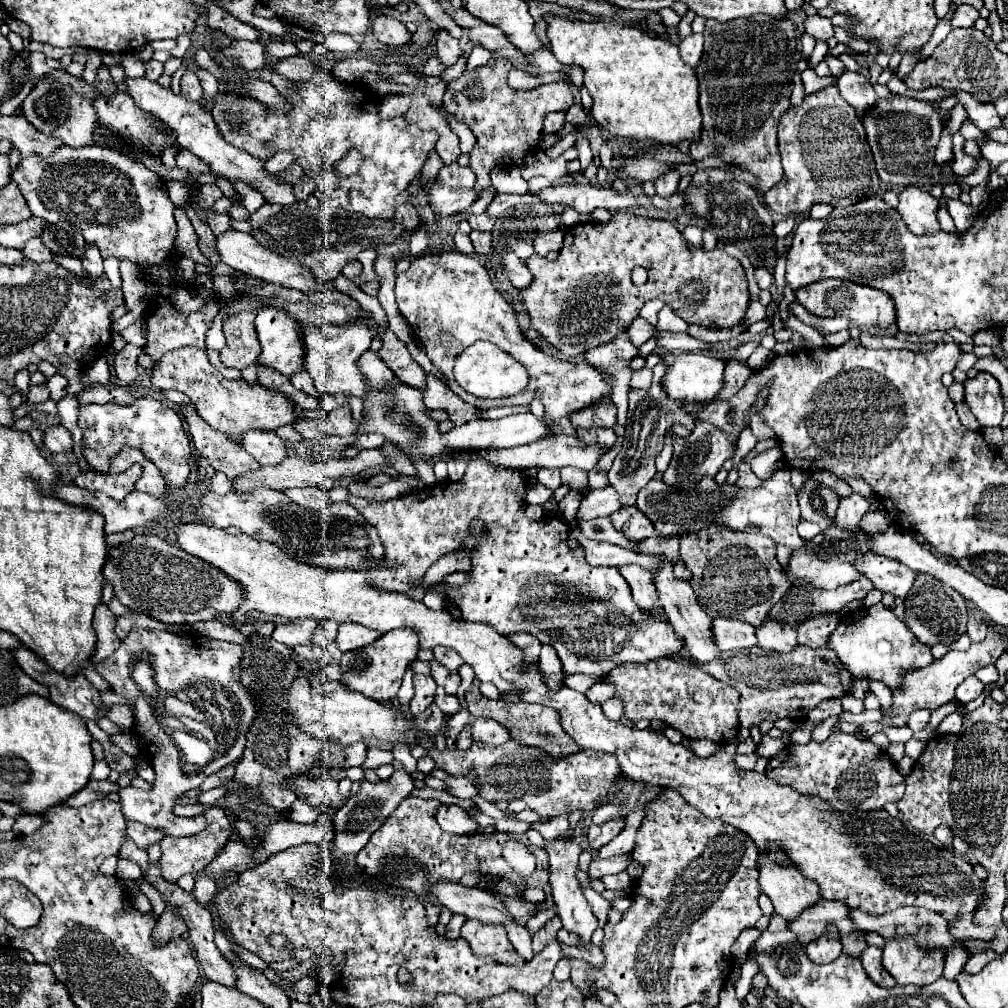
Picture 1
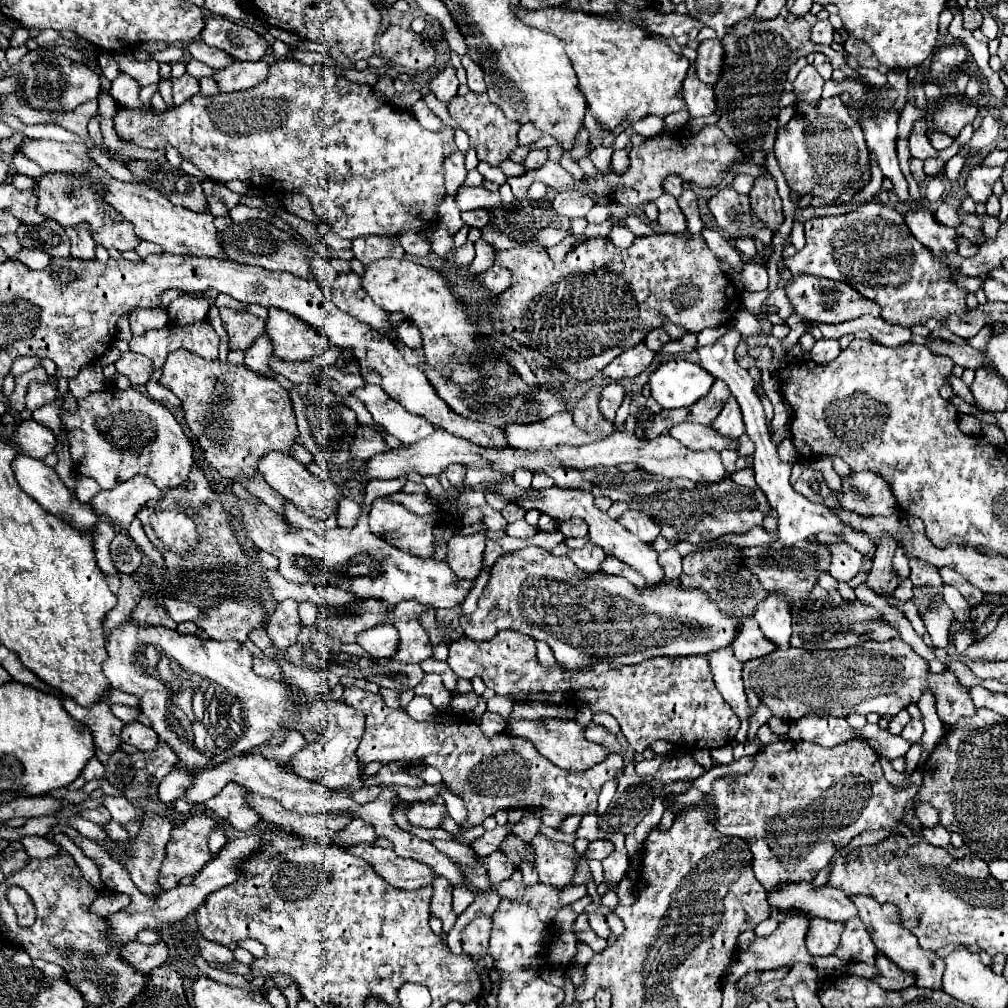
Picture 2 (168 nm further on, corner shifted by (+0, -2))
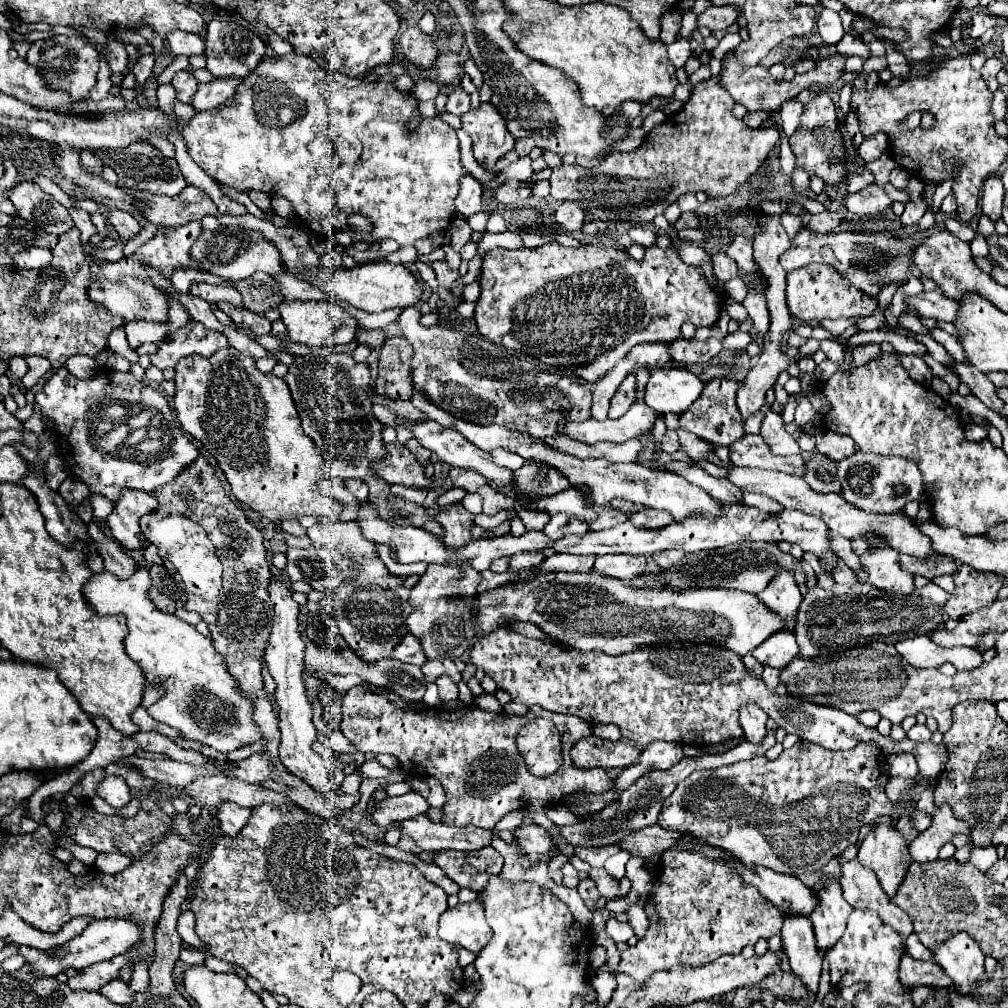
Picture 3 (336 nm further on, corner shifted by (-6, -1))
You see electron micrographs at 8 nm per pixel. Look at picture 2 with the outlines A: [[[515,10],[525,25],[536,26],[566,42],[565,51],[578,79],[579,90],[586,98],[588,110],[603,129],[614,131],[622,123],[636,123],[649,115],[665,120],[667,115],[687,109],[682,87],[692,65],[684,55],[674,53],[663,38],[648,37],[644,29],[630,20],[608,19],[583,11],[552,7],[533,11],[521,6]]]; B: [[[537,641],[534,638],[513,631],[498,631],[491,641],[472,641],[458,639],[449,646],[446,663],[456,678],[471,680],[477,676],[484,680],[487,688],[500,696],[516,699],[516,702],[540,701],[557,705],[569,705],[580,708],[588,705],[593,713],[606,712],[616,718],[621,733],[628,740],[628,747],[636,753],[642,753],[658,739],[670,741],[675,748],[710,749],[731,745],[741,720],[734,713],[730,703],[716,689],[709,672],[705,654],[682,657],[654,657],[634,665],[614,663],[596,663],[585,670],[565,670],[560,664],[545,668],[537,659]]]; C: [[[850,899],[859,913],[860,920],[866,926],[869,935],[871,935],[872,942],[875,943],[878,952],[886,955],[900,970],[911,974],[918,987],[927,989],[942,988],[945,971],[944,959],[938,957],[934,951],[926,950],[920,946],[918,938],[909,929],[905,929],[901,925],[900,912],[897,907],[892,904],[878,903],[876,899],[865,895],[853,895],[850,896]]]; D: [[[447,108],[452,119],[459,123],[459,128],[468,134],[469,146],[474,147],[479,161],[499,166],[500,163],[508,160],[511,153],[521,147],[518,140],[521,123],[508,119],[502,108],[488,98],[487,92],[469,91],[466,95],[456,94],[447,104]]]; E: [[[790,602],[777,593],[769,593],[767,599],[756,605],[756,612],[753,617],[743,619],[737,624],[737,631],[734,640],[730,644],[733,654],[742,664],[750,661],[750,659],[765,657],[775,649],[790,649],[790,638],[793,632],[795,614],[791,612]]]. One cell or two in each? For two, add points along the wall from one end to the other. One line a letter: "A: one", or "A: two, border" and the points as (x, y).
A: one
B: one
C: one
D: one
E: two, border (753, 615), (760, 632), (777, 647)

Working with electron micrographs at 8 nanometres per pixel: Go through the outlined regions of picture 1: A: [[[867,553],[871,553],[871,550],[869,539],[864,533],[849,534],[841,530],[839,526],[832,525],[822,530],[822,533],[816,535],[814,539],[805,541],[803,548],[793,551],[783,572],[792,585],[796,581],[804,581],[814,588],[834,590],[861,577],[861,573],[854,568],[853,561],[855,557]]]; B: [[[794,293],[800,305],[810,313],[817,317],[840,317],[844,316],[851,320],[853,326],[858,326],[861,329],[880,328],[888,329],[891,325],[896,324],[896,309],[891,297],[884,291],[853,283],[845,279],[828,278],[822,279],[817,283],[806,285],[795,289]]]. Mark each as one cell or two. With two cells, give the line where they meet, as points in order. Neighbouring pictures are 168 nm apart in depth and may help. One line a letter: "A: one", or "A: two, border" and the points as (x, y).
A: one
B: one

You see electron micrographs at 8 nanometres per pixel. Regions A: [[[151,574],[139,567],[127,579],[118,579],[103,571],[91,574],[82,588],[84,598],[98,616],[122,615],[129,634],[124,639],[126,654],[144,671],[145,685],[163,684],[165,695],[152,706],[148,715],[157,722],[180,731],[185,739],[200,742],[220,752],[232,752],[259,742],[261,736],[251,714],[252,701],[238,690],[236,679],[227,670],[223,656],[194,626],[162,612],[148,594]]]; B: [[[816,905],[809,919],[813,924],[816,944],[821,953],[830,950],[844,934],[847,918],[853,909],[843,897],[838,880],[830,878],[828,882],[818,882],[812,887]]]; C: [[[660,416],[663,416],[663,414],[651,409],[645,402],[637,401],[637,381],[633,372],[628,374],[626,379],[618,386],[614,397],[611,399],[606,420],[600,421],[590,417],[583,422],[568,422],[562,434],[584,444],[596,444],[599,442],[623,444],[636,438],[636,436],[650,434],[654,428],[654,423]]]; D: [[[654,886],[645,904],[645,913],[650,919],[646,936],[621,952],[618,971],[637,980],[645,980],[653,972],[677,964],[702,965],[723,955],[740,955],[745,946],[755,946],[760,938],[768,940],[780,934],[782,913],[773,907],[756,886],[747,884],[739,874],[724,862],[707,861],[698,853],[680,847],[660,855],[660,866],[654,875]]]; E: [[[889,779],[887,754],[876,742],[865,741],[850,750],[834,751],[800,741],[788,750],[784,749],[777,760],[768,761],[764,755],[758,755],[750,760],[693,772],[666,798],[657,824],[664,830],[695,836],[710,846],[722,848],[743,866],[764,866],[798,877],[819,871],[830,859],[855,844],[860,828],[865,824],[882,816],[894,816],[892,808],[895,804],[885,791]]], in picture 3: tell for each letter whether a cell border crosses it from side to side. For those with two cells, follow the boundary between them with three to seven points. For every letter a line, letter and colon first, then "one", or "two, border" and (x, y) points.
A: one
B: one
C: two, border (636, 400), (620, 417), (608, 418)
D: one
E: one

